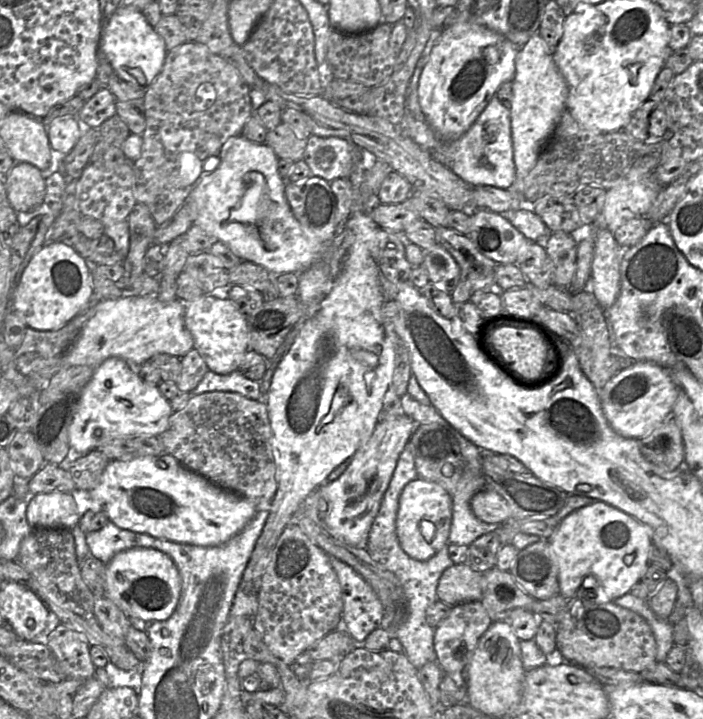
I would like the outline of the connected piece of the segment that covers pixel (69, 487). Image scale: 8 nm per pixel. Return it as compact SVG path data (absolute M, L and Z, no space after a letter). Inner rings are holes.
M45 463L28 480L28 488L33 494L51 492L71 493L76 490L69 471L51 463Z

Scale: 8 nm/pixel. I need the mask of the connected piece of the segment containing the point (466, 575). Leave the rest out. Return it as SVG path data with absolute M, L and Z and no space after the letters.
M467 562L448 567L441 575L437 586L438 600L450 606L469 601L480 601L484 591L484 574L474 570Z

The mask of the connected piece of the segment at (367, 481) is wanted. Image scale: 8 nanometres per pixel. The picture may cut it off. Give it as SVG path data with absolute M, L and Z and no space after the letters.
M406 414L393 420L380 419L370 438L350 459L346 471L335 481L326 481L319 493L327 504L323 524L328 533L354 547L367 547L373 521L394 473L399 455L409 442L416 423Z

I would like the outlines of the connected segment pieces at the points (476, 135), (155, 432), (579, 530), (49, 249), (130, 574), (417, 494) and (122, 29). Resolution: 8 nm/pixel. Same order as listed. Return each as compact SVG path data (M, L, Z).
M494 95L469 129L460 136L460 146L451 154L448 167L473 187L508 189L515 180L510 110Z
M110 357L94 369L91 380L82 391L69 427L70 450L66 462L72 462L119 438L158 437L167 430L173 412L158 385L144 382L125 360Z
M594 501L567 515L546 540L557 566L560 594L567 600L573 598L583 587L587 587L583 591L586 590L591 597L601 588L610 601L629 593L632 586L640 581L645 573L650 563L650 549L653 545L647 527L628 513L602 501Z
M52 242L34 254L12 295L11 309L27 327L55 331L65 326L94 300L93 278L86 260L69 244Z
M135 547L121 551L106 564L104 596L108 597L132 620L132 626L143 630L153 621L169 618L181 595L178 569L169 555L153 548Z
M417 478L402 490L396 517L396 534L401 548L411 558L425 561L449 543L452 522L452 497L439 484Z
M121 5L103 24L99 48L113 71L136 86L147 88L157 78L165 63L167 48L164 39L151 26L140 9Z

